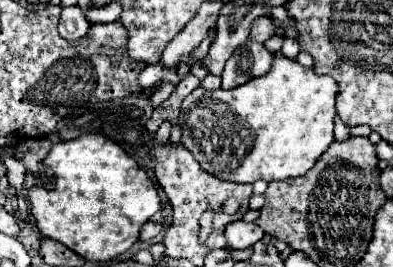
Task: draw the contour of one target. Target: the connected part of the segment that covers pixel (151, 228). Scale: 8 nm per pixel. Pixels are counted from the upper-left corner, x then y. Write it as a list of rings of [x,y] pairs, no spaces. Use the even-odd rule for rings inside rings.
[[[146,222],[144,228],[142,228],[142,234],[140,234],[140,240],[150,240],[154,238],[156,234],[160,234],[166,226],[162,222]]]

